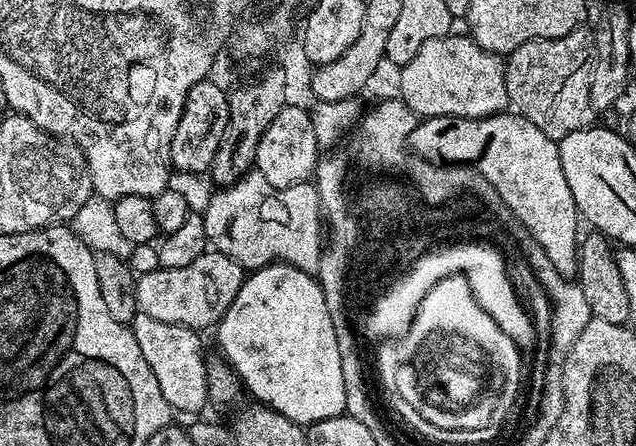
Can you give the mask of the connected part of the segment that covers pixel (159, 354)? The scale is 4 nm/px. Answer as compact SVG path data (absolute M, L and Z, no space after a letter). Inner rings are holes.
M139 312L130 323L130 329L134 340L138 340L138 348L142 348L146 364L150 364L150 372L154 372L154 380L158 380L162 396L166 396L166 404L170 404L173 411L180 413L181 410L184 414L194 414L190 416L199 415L199 410L209 405L208 365L206 357L204 358L204 346L200 343L201 335L182 324L166 324L166 320L154 320L154 316L146 316Z

